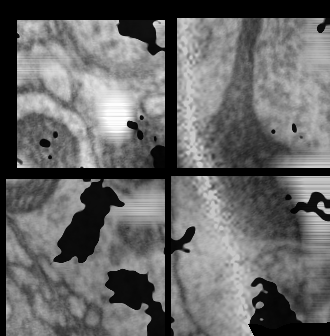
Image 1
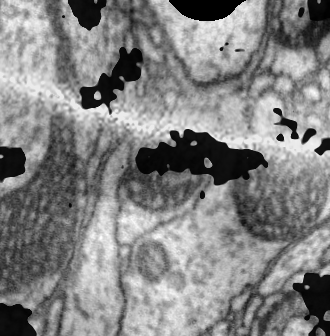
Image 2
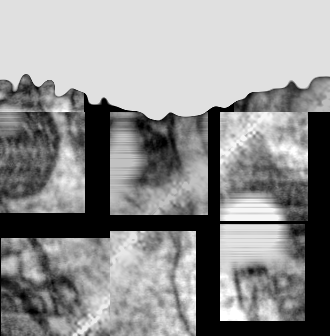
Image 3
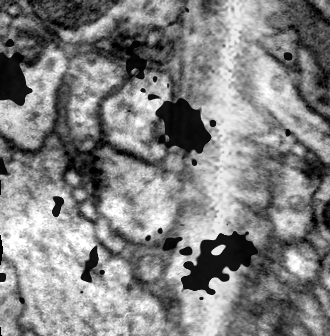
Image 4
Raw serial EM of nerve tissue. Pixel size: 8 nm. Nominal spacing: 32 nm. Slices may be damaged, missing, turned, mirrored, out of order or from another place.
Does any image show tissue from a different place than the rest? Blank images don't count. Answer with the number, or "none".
4

